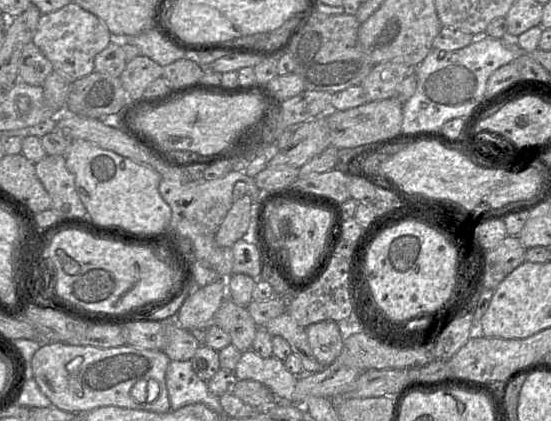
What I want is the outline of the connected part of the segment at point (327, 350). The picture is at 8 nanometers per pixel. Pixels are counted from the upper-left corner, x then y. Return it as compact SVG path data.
M321 321L305 328L312 354L321 367L334 362L343 347L343 335L336 321Z

